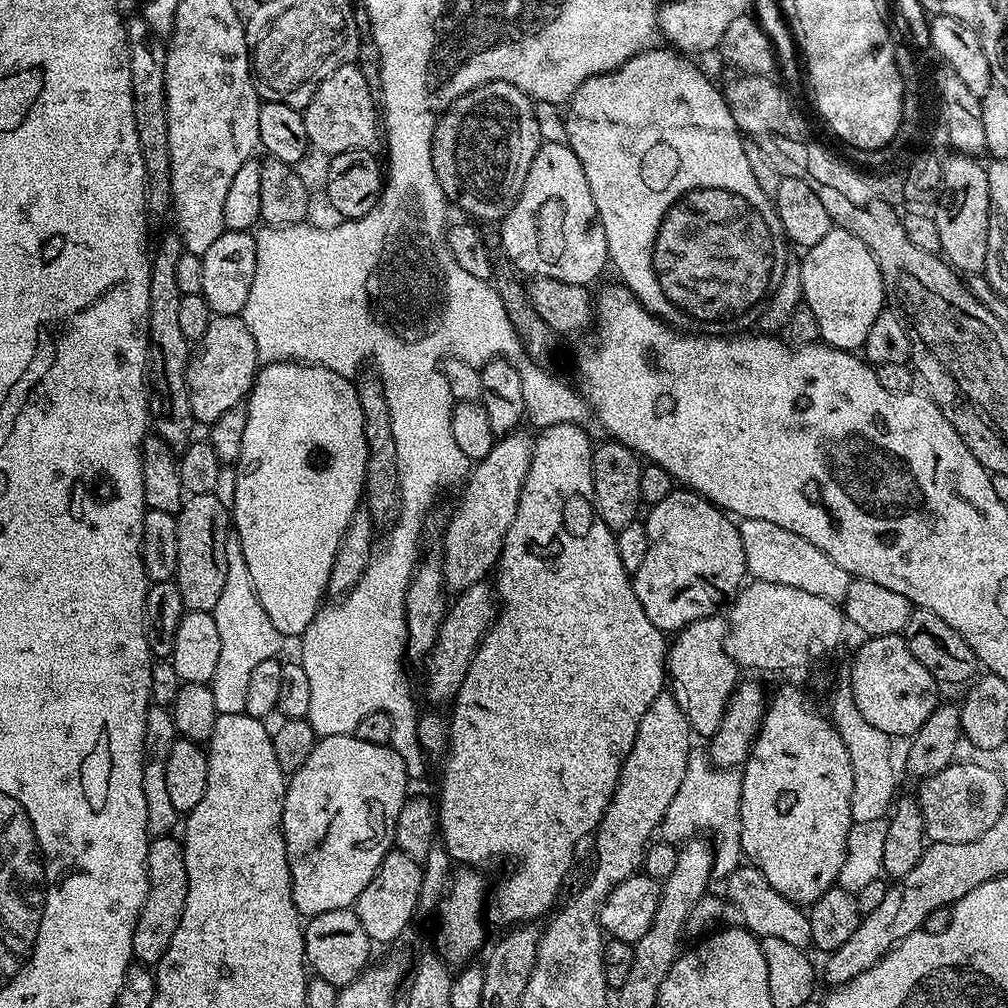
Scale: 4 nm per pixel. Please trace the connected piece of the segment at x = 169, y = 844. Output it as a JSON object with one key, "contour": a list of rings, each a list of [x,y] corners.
{"contour":[[[175,835],[157,836],[148,841],[148,893],[146,902],[138,914],[132,939],[132,959],[144,966],[154,966],[166,954],[178,922],[182,922],[182,910],[186,910],[186,858],[184,845]]]}

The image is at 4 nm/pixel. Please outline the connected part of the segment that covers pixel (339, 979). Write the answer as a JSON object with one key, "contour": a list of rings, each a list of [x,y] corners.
{"contour":[[[352,908],[326,910],[326,914],[311,917],[303,925],[304,959],[307,967],[317,977],[326,982],[343,986],[354,982],[369,967],[368,955],[374,951],[374,945],[369,940],[366,930],[362,930],[362,922],[358,922]]]}

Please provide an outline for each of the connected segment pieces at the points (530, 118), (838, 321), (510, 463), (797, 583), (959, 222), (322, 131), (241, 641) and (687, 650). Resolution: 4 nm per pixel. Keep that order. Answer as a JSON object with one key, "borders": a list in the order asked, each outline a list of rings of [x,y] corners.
{"borders":[[[[491,80],[449,106],[436,122],[432,161],[438,182],[453,205],[480,222],[499,222],[514,206],[542,137],[533,101],[518,86]]],[[[834,226],[818,246],[807,249],[803,256],[804,260],[799,261],[800,291],[803,303],[818,322],[820,340],[844,352],[863,349],[874,318],[886,308],[884,278],[874,254],[862,238]]],[[[513,430],[501,435],[496,445],[490,450],[486,458],[475,461],[463,481],[464,493],[460,496],[460,505],[452,512],[448,520],[448,529],[444,532],[444,548],[442,547],[442,563],[444,565],[444,579],[449,593],[459,594],[464,589],[481,583],[484,576],[497,567],[500,551],[506,538],[506,530],[510,530],[510,522],[514,522],[514,514],[518,510],[520,491],[524,485],[524,475],[528,472],[528,458],[534,443],[533,437],[527,436],[524,430]]],[[[741,519],[738,530],[742,538],[743,554],[746,556],[747,573],[753,579],[794,586],[806,593],[825,597],[832,603],[843,603],[852,577],[818,547],[793,531],[761,519]]],[[[949,155],[944,165],[942,187],[934,215],[938,226],[938,238],[942,241],[940,252],[945,260],[961,274],[980,274],[986,266],[986,230],[990,230],[990,186],[986,184],[986,167],[977,157],[968,160]]],[[[355,63],[343,64],[314,90],[314,98],[302,109],[308,143],[313,149],[328,152],[329,157],[346,150],[371,149],[378,132],[378,100],[364,72]]],[[[234,530],[229,531],[226,538],[226,562],[226,583],[222,585],[218,606],[214,606],[211,613],[214,622],[218,622],[218,635],[222,641],[218,670],[214,670],[210,685],[217,713],[244,711],[250,674],[254,674],[261,662],[273,659],[282,643],[280,632],[274,630],[274,622],[270,622],[266,610],[262,610],[262,602],[258,602],[258,594],[246,566],[246,554],[242,554],[242,542]]],[[[719,615],[708,616],[705,620],[695,620],[684,631],[684,640],[704,640],[704,644],[680,644],[680,648],[669,647],[666,652],[666,672],[674,683],[680,687],[679,699],[684,706],[684,713],[688,715],[688,726],[697,737],[711,738],[720,729],[728,699],[736,689],[738,683],[738,665],[735,661],[728,664],[731,658],[720,656],[720,644],[716,644],[716,636],[700,636],[700,632],[720,632],[720,625],[725,621]]]]}

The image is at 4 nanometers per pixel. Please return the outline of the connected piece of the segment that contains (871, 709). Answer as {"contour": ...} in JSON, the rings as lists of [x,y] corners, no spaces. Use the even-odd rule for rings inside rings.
{"contour":[[[903,635],[870,636],[863,642],[852,660],[854,702],[863,717],[889,737],[912,737],[936,708],[938,681],[910,654]]]}

